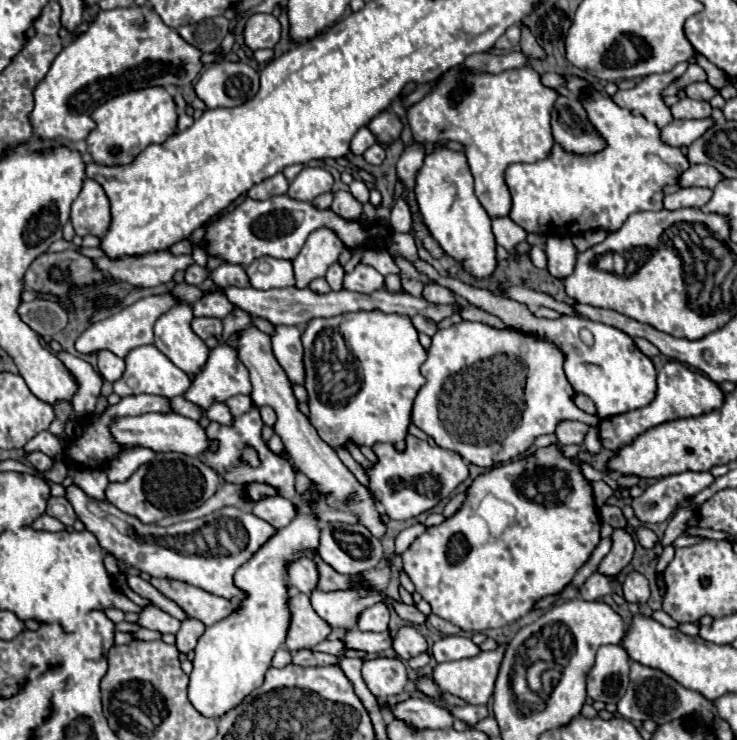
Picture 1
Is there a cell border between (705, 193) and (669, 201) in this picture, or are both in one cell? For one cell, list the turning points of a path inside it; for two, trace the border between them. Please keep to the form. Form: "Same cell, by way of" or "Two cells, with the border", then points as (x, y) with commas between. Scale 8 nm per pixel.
Same cell, by way of (687, 197)

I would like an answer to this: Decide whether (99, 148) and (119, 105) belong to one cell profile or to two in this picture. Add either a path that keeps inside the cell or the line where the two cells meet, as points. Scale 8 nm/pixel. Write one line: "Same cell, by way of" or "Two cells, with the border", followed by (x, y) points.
Same cell, by way of (114, 125)

